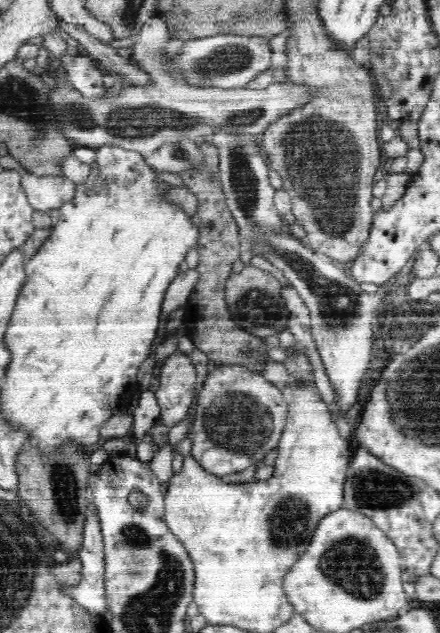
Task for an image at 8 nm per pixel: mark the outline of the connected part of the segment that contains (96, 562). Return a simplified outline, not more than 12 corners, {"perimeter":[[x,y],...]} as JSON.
{"perimeter":[[91,500],[75,562],[81,584],[64,591],[104,617],[104,542]]}

